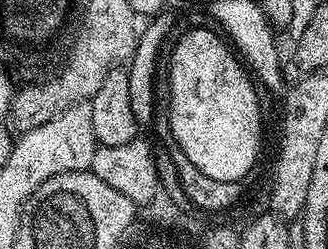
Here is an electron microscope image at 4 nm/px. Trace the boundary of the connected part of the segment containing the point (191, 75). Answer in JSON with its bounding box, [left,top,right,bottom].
[167,30,259,183]

